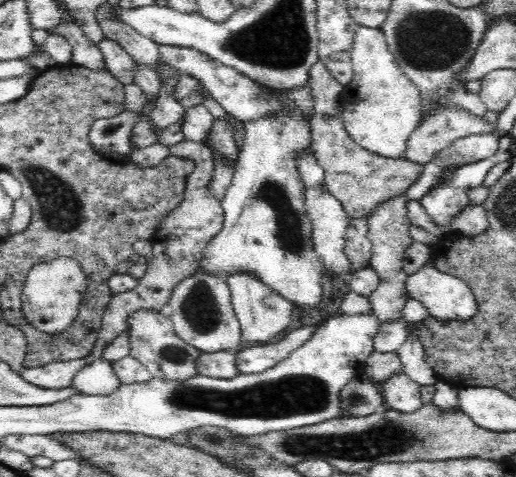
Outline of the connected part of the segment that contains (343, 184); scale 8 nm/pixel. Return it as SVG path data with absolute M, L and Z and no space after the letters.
M315 113L310 118L311 145L315 159L325 171L328 191L342 202L348 218L368 217L379 203L404 193L422 173L423 165L405 158L386 158L363 149L350 137L341 116Z

